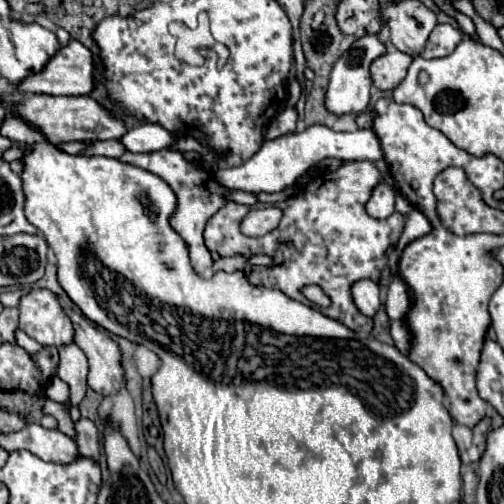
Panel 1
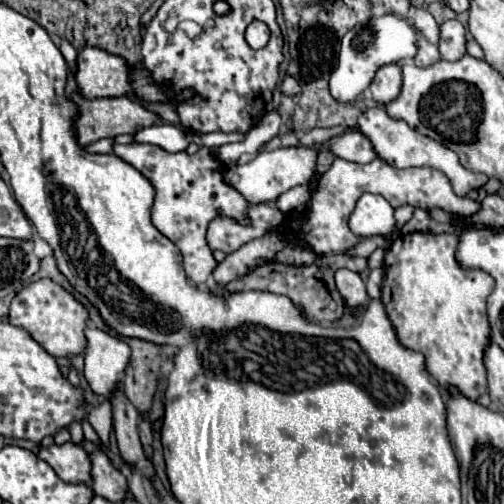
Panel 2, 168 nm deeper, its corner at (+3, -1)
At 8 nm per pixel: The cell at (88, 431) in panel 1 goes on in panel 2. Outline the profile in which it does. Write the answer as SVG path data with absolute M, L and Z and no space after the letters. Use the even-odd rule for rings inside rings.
M95 450L89 454L91 458L91 478L93 478L93 492L103 496L111 502L123 500L127 496L127 480L125 476L111 466L109 458L103 450Z

